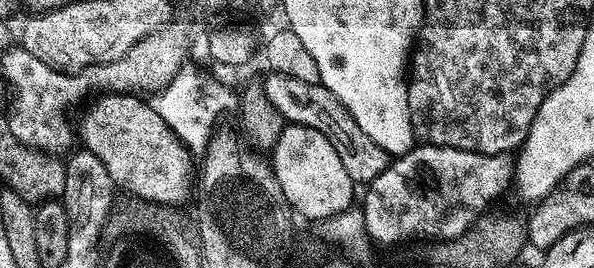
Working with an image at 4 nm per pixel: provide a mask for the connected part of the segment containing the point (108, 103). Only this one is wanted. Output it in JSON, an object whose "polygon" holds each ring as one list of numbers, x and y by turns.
{"polygon":[[106,92,86,112,82,122,83,147,93,152,104,168,108,169,110,179,118,187,150,204,150,146,160,146,166,138,164,120,154,111,151,103,146,103,139,95,130,92]]}

